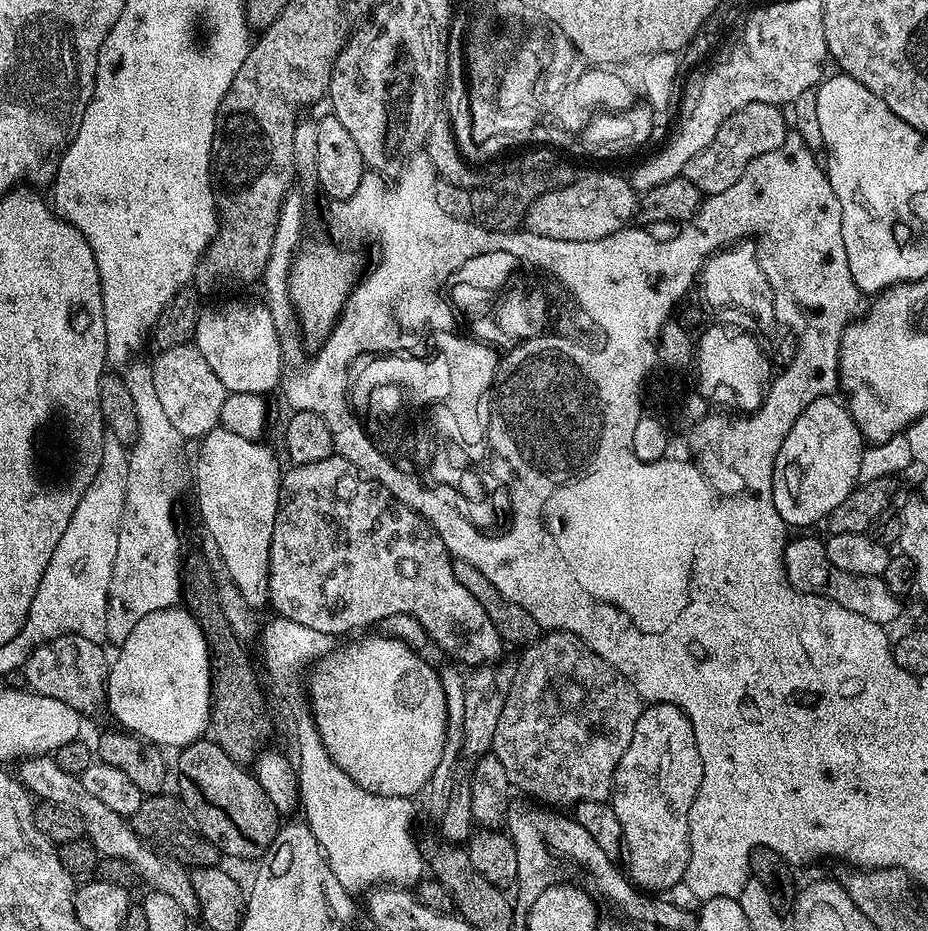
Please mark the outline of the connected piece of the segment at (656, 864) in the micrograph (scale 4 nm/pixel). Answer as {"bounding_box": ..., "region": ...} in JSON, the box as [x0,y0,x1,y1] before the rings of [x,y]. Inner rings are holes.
{"bounding_box":[610,704,702,894],"region":[[[648,704],[641,711],[634,738],[626,746],[626,754],[618,762],[612,779],[610,803],[622,828],[623,871],[637,888],[648,894],[667,893],[670,886],[681,883],[690,862],[690,834],[688,819],[690,806],[702,782],[702,762],[694,742],[694,730],[688,715],[677,704]]]}

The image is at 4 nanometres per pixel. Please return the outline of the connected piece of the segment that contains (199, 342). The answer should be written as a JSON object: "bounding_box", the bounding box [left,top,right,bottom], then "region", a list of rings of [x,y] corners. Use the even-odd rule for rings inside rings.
{"bounding_box":[194,300,285,397],"region":[[[228,300],[225,304],[216,304],[213,308],[201,307],[198,326],[196,327],[196,338],[194,341],[196,349],[206,358],[206,363],[214,374],[218,374],[218,382],[224,384],[229,394],[241,392],[242,394],[258,394],[267,397],[281,387],[282,373],[285,371],[284,352],[280,349],[278,330],[274,326],[274,318],[268,306],[256,300]]]}

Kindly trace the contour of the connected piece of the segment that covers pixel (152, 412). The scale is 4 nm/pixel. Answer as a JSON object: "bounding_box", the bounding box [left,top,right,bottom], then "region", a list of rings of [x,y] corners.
{"bounding_box":[106,366,194,646],"region":[[[144,366],[144,368],[132,368],[128,373],[122,376],[123,382],[126,386],[126,389],[130,392],[131,401],[134,402],[134,412],[137,414],[137,436],[136,443],[133,444],[128,452],[128,469],[126,470],[126,506],[122,510],[122,522],[120,523],[120,529],[118,530],[118,555],[114,557],[114,574],[110,578],[110,594],[108,595],[108,609],[106,610],[106,634],[107,641],[109,643],[114,643],[114,646],[119,646],[124,644],[126,638],[130,638],[130,630],[134,630],[134,626],[138,626],[138,622],[142,622],[142,618],[146,618],[146,614],[154,614],[154,610],[166,610],[167,608],[177,607],[181,603],[182,600],[182,556],[180,560],[180,532],[176,529],[176,516],[172,513],[172,499],[175,498],[176,495],[179,494],[180,491],[184,488],[184,483],[189,483],[190,473],[193,471],[194,464],[190,459],[190,452],[188,456],[188,448],[186,445],[186,438],[182,434],[178,434],[178,430],[174,430],[173,424],[170,422],[170,418],[166,418],[166,413],[164,411],[164,407],[162,406],[162,401],[158,398],[158,394],[154,391],[154,378],[152,377],[151,367]]]}

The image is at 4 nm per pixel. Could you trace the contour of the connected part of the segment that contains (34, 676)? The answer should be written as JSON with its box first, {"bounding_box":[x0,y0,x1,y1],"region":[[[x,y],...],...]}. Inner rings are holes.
{"bounding_box":[22,636,109,714],"region":[[[59,636],[47,640],[32,650],[22,669],[28,679],[27,687],[38,695],[48,695],[69,703],[81,714],[105,703],[108,682],[109,657],[104,657],[104,648],[82,636]]]}

